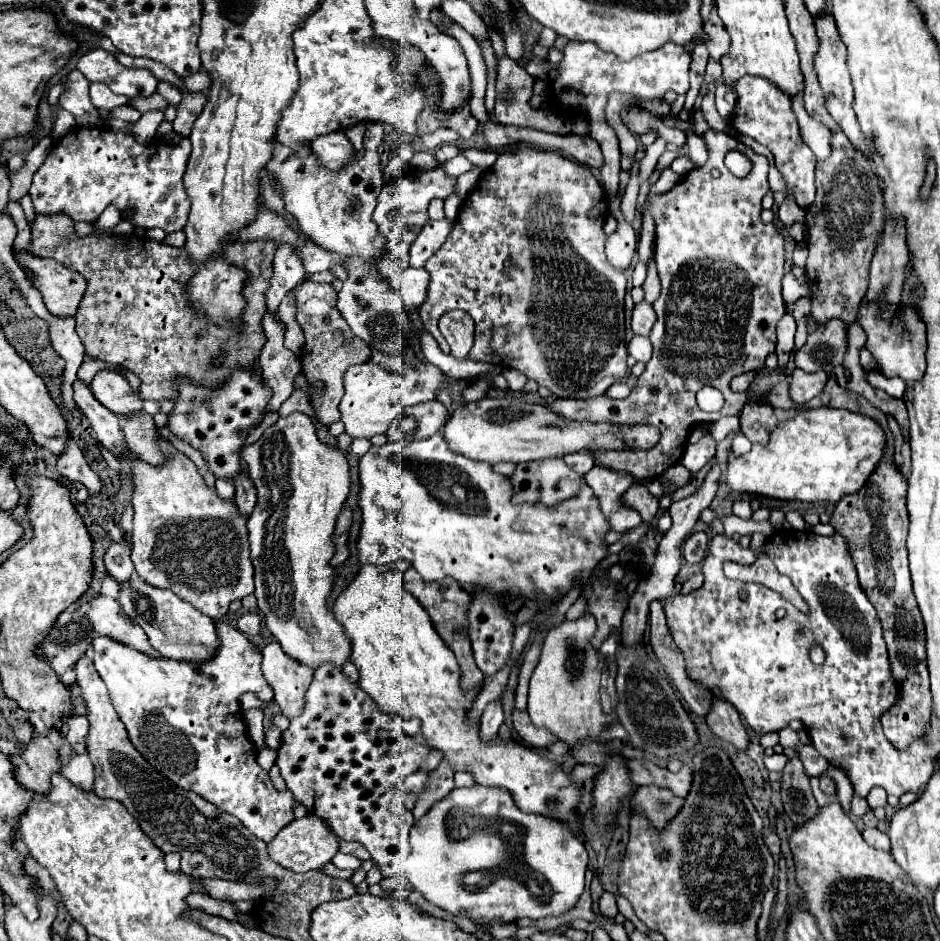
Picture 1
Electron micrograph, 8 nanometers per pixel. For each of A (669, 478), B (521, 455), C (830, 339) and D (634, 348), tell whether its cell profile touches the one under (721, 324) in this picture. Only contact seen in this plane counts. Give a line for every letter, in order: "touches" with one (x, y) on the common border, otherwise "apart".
A: touches (667, 469)
B: touches (613, 424)
C: apart
D: touches (651, 349)

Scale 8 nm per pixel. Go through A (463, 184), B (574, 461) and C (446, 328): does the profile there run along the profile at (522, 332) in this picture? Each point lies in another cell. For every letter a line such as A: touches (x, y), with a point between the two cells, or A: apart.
A: touches (475, 183)
B: apart
C: touches (444, 336)

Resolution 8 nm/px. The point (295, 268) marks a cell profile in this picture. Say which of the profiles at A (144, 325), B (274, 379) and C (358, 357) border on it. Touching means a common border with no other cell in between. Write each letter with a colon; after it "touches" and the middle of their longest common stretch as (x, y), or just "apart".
A: touches (268, 281)
B: touches (273, 316)
C: touches (296, 286)

